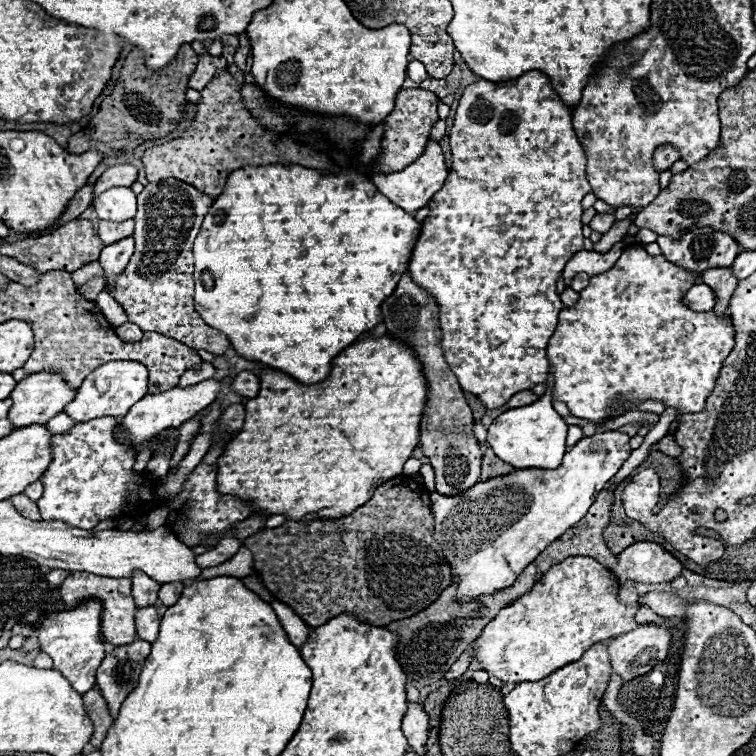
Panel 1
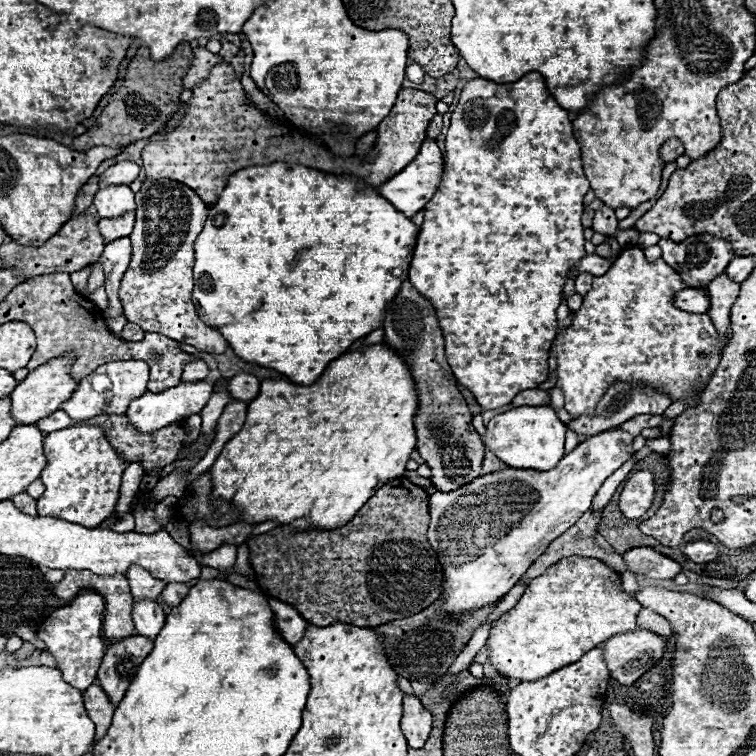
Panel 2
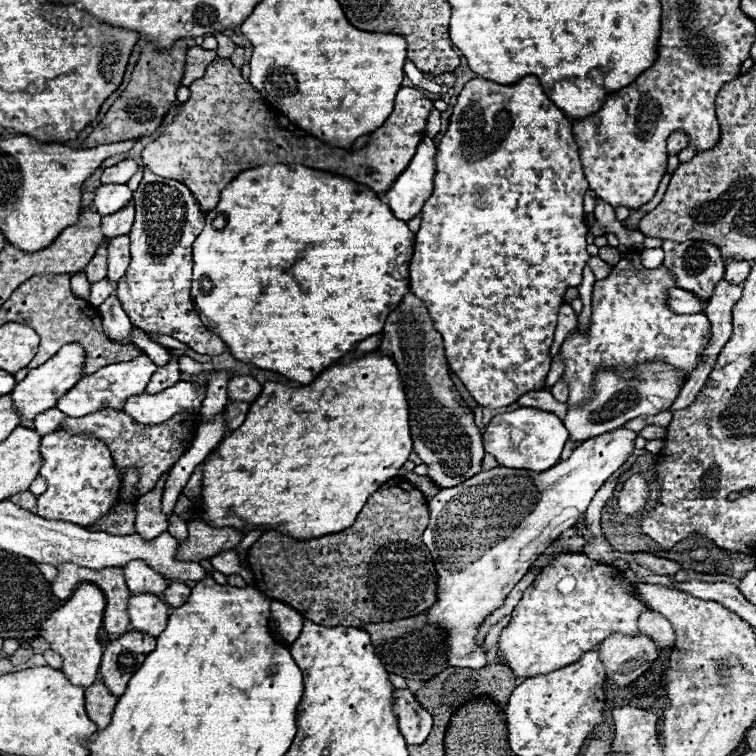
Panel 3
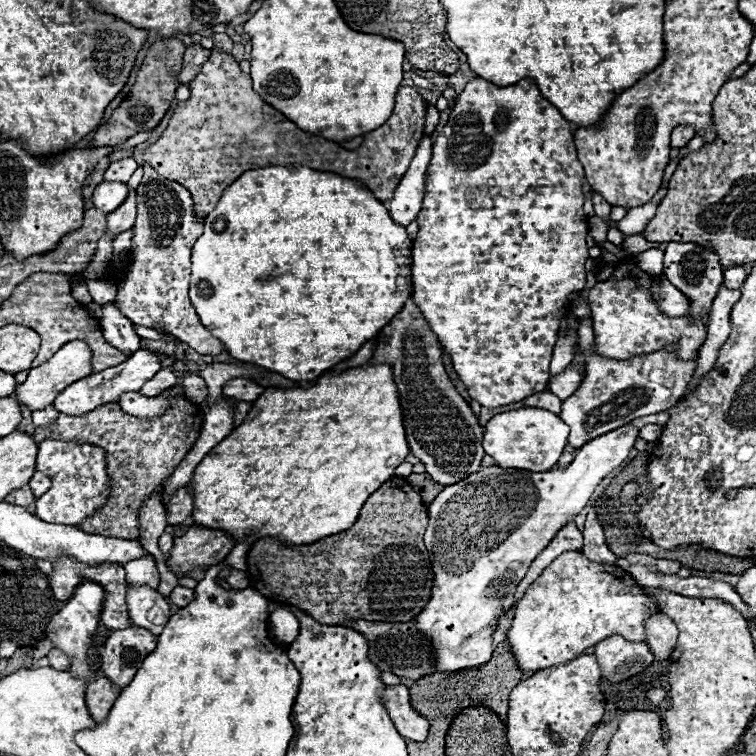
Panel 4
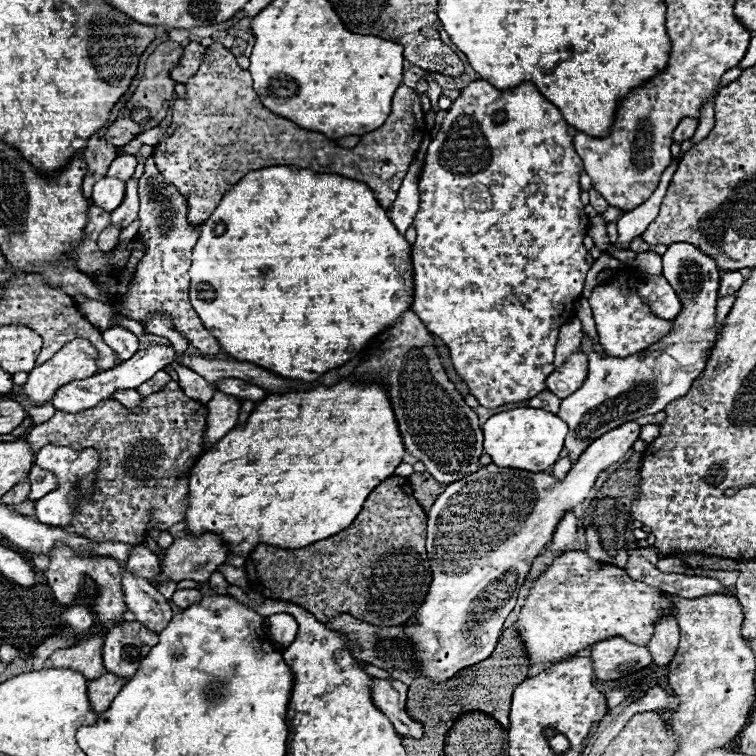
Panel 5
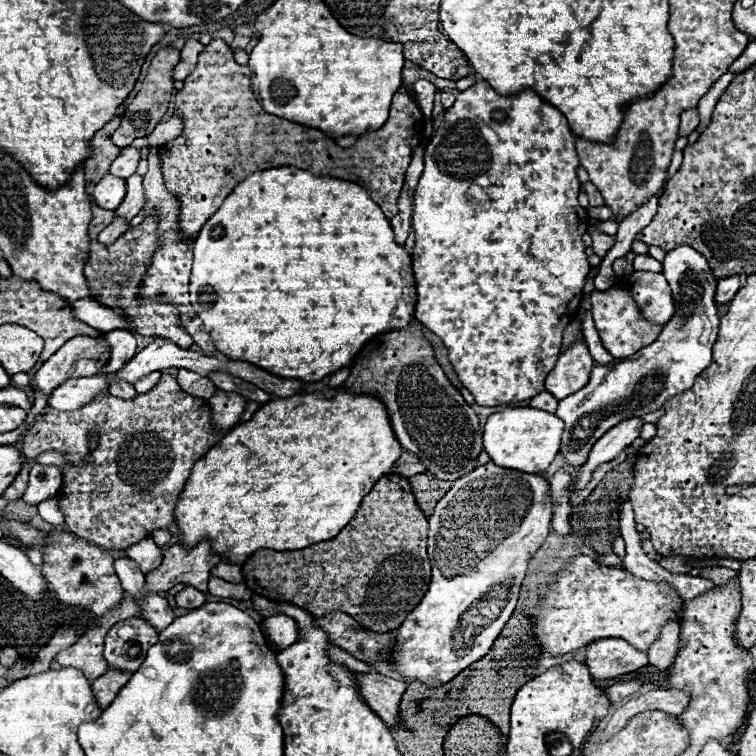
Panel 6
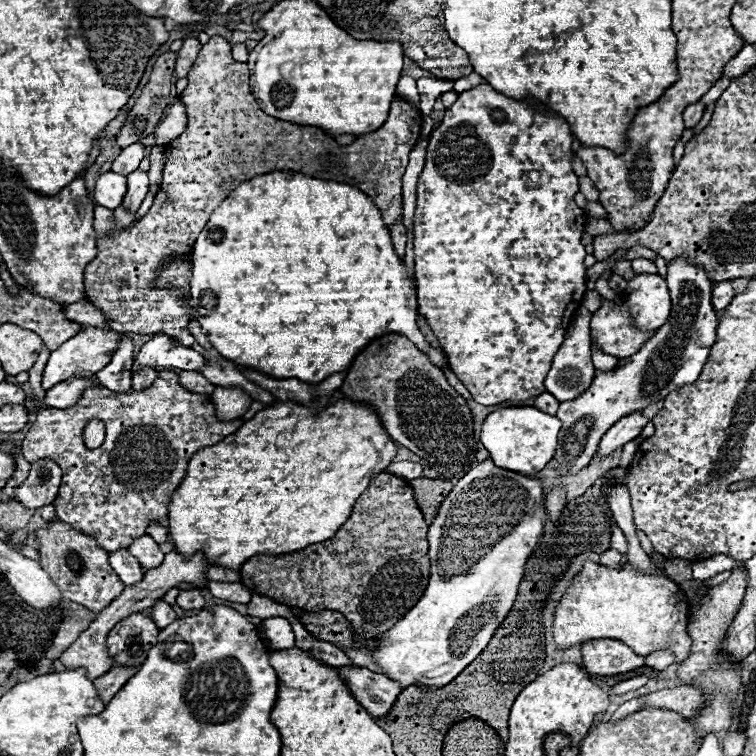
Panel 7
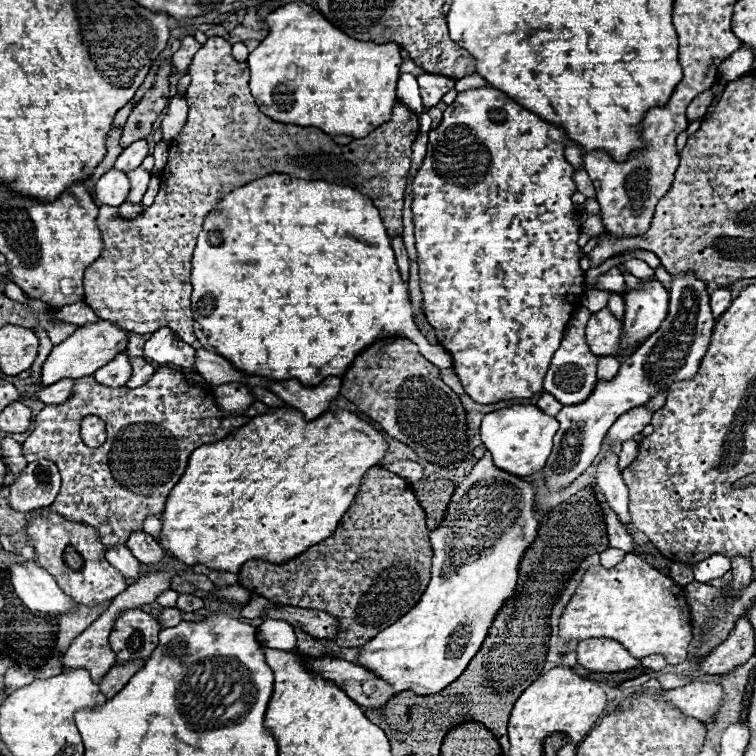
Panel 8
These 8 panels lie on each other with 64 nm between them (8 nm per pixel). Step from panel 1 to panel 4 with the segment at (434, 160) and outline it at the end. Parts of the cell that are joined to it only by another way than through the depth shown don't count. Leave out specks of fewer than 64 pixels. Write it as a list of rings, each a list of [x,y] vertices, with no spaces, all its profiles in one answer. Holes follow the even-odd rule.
[[[424,136],[420,140],[416,156],[412,158],[408,166],[408,172],[400,180],[398,188],[394,190],[394,198],[388,204],[390,216],[404,228],[418,216],[422,208],[422,200],[426,192],[424,180],[426,180],[426,168],[430,162],[430,154],[432,154],[432,140],[430,136]]]

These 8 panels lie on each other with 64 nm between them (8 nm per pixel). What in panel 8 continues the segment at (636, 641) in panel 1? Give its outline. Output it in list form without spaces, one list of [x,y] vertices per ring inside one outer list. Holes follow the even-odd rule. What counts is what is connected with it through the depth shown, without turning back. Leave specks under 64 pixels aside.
[[[588,638],[578,642],[576,656],[584,668],[594,672],[624,672],[640,664],[620,642],[610,638]]]

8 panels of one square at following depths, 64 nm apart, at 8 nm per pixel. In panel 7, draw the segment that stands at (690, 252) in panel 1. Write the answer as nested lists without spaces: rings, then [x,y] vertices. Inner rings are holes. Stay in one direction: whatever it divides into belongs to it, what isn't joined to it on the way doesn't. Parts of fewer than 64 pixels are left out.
[[[676,258],[668,264],[666,282],[672,296],[672,312],[668,322],[658,328],[658,332],[634,356],[620,362],[616,370],[596,372],[592,386],[582,396],[560,404],[556,418],[562,420],[562,428],[558,432],[558,448],[552,458],[560,478],[586,468],[594,458],[604,432],[610,430],[610,426],[622,416],[640,412],[648,404],[666,398],[672,390],[692,384],[702,372],[702,364],[706,362],[716,340],[718,326],[718,318],[710,302],[712,282],[706,278],[702,268],[690,266],[686,258]]]

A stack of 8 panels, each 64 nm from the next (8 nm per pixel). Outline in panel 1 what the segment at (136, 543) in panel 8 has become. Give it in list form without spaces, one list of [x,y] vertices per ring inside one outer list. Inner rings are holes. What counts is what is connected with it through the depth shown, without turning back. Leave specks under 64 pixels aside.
[[[134,572],[132,574],[132,596],[136,600],[136,606],[144,608],[144,606],[154,604],[158,600],[158,588],[160,586],[162,584],[152,580],[144,572]]]

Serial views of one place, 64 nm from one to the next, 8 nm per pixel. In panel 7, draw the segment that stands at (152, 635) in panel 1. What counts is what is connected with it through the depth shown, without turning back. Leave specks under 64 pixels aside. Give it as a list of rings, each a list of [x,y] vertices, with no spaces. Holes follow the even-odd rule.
[[[124,548],[118,552],[110,552],[110,566],[116,570],[116,574],[120,576],[120,580],[126,586],[138,584],[144,576],[142,566],[138,564],[138,560],[134,560],[134,556],[130,556]],[[158,600],[154,606],[152,606],[152,620],[160,626],[160,628],[166,628],[170,624],[174,624],[174,620],[178,620],[174,608],[162,600]]]

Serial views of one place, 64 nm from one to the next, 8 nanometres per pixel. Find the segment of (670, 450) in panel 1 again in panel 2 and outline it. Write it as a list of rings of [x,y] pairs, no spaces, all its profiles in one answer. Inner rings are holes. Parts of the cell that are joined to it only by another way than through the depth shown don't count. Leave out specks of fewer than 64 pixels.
[[[668,436],[648,440],[648,442],[646,442],[646,446],[648,446],[650,450],[658,452],[658,454],[668,454],[668,452],[670,452],[670,440],[668,440]]]

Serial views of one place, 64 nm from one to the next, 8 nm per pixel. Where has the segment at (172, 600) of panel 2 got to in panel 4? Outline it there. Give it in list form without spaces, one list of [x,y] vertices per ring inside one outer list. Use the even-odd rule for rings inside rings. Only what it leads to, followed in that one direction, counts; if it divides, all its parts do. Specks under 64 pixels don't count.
[[[176,586],[168,598],[170,598],[172,604],[184,608],[184,606],[190,604],[190,600],[194,598],[194,590],[190,590],[190,588],[182,588],[182,586]]]

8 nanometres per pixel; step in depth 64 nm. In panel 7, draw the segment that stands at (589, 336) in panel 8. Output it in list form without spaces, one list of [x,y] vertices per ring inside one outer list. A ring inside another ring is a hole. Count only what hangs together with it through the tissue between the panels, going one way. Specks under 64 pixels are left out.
[[[604,300],[602,306],[592,314],[590,334],[604,354],[626,358],[638,352],[638,348],[642,348],[642,344],[654,332],[636,330],[632,326],[632,318],[628,314],[626,304],[614,306],[610,300]]]

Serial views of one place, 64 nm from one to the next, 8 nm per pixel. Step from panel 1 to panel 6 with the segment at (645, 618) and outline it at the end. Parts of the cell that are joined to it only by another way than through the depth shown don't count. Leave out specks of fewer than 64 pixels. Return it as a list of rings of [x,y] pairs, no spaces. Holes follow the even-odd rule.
[[[670,622],[668,626],[662,628],[662,636],[648,650],[650,666],[666,670],[668,666],[674,664],[674,658],[678,654],[678,634],[680,634],[680,628],[676,622]]]

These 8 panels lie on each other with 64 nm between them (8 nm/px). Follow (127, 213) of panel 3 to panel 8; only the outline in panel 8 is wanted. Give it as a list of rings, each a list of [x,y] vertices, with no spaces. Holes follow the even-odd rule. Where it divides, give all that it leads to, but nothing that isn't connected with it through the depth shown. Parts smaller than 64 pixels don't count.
[[[138,166],[138,168],[134,168],[134,170],[128,172],[128,178],[132,182],[132,190],[128,194],[128,200],[134,202],[134,204],[138,204],[142,200],[144,192],[146,192],[146,186],[148,186],[148,180],[150,180],[150,172],[144,170],[142,166]]]

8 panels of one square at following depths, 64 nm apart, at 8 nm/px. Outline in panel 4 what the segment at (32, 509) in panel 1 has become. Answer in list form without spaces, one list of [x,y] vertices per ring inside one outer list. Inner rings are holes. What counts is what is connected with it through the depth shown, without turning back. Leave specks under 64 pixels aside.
[[[22,486],[22,488],[14,490],[14,492],[10,492],[4,500],[6,500],[6,502],[10,502],[10,504],[16,504],[16,506],[24,506],[24,508],[28,508],[28,506],[32,506],[32,504],[34,504],[34,500],[36,500],[36,498],[32,496],[30,486]]]

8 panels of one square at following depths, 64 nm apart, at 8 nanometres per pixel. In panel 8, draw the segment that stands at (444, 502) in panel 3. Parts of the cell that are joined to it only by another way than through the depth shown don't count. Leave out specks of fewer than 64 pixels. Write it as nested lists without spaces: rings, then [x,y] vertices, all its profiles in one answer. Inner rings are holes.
[[[640,406],[640,408],[632,408],[630,412],[622,414],[614,424],[612,428],[608,430],[608,438],[610,440],[618,440],[618,442],[624,442],[624,440],[630,440],[634,434],[642,432],[644,426],[648,426],[652,420],[652,410],[648,410],[646,406]],[[478,460],[466,480],[456,486],[444,522],[434,532],[430,532],[434,558],[432,578],[426,592],[410,612],[358,648],[360,654],[356,664],[386,680],[396,694],[406,690],[418,696],[442,692],[442,688],[452,684],[466,670],[470,660],[480,650],[496,612],[512,596],[518,580],[518,562],[524,550],[532,544],[536,528],[538,520],[534,516],[534,486],[518,476],[498,470],[492,460],[486,466]]]

